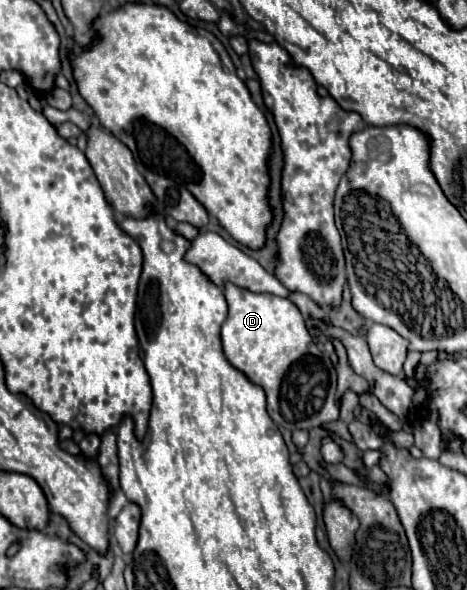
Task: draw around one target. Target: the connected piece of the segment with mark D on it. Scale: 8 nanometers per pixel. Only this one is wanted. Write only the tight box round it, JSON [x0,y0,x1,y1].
[221,282,339,430]

